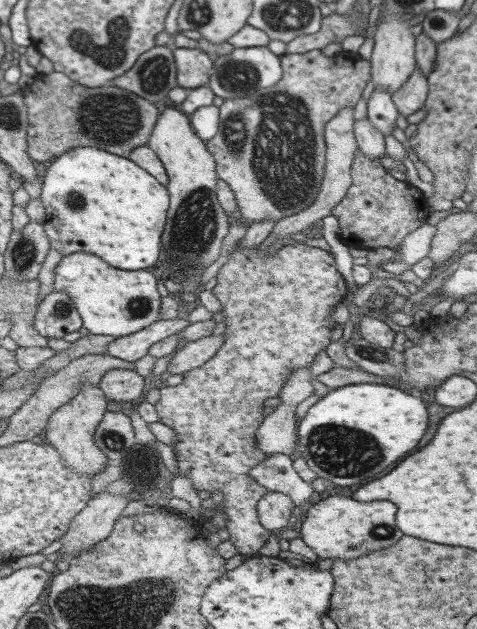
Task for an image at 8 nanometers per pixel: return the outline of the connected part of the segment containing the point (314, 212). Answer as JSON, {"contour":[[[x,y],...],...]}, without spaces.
{"contour":[[[348,107],[338,110],[338,113],[324,125],[325,164],[318,193],[309,207],[274,223],[274,228],[269,234],[275,235],[276,239],[288,238],[292,233],[305,233],[318,219],[322,220],[322,218],[331,215],[332,209],[344,197],[348,186],[353,183],[353,155],[357,150],[357,145],[353,135],[352,110]]]}

